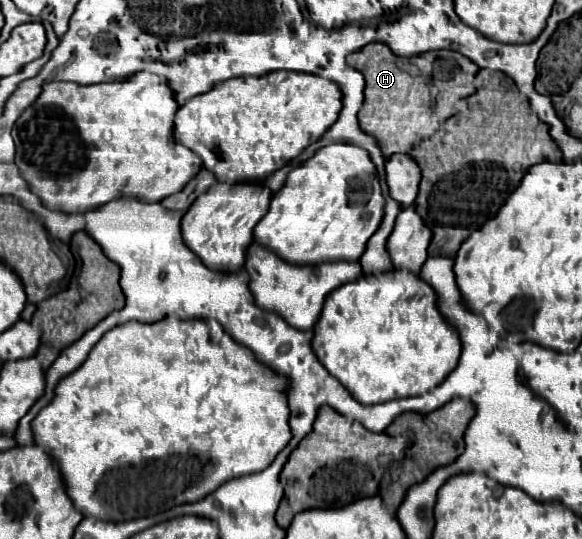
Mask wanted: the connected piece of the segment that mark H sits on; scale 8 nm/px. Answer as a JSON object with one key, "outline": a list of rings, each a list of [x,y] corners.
{"outline":[[[367,44],[347,56],[347,64],[365,76],[365,102],[359,110],[359,126],[377,138],[385,158],[395,152],[409,152],[415,142],[429,138],[443,120],[453,116],[459,110],[459,100],[473,92],[473,76],[479,70],[469,58],[453,50],[399,58],[385,44]]]}

